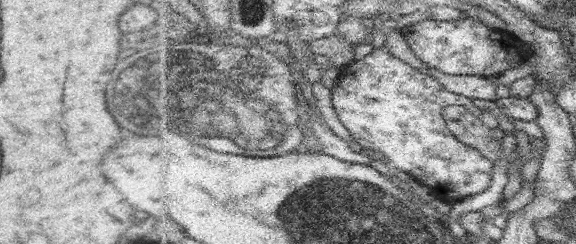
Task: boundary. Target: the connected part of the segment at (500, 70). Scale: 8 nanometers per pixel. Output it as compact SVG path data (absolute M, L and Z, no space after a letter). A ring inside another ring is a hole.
M467 16L454 21L423 19L401 30L406 42L428 67L447 74L494 77L513 70L530 60L525 43L516 39L511 30L490 28L480 20Z

